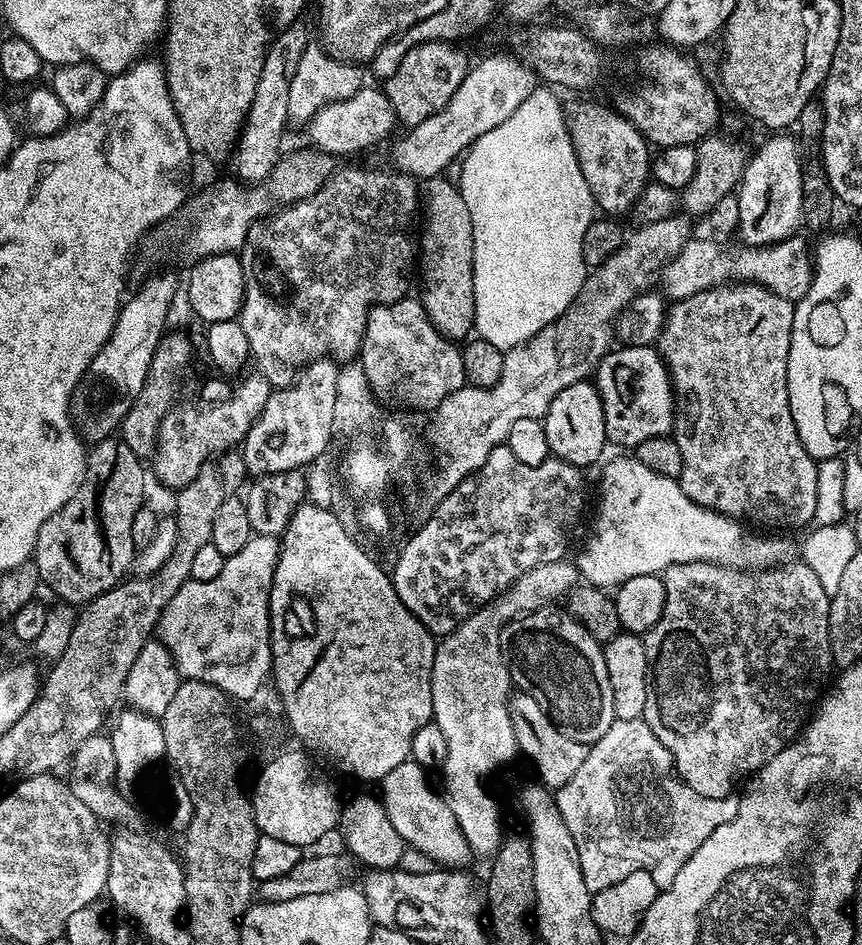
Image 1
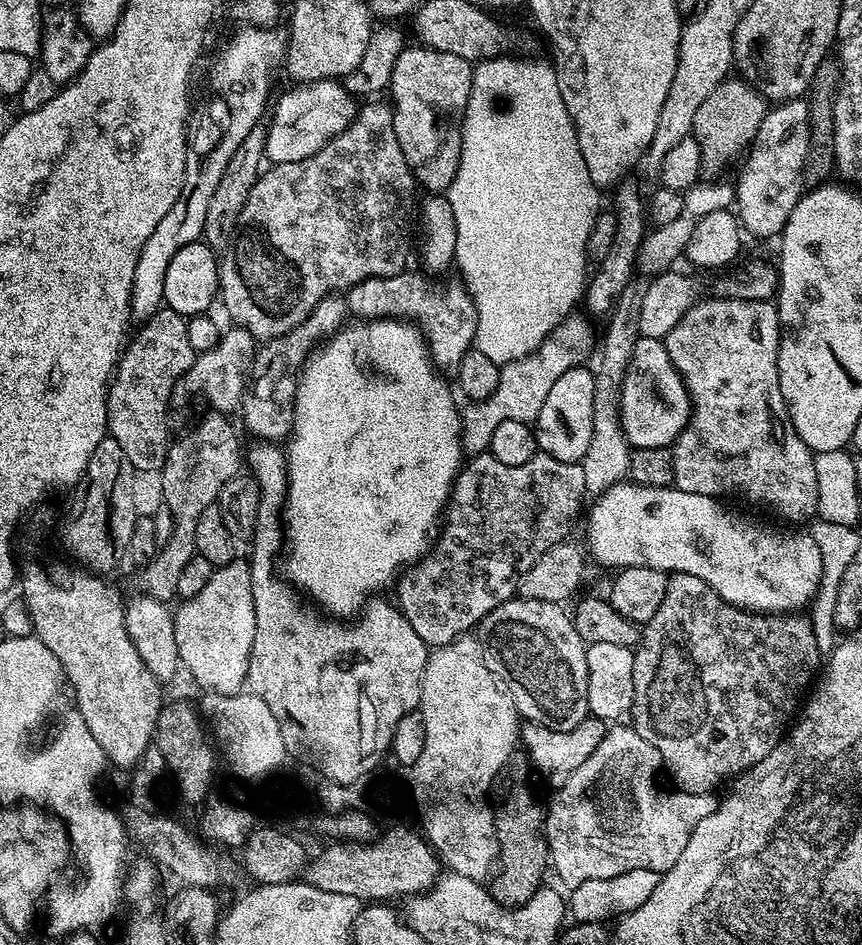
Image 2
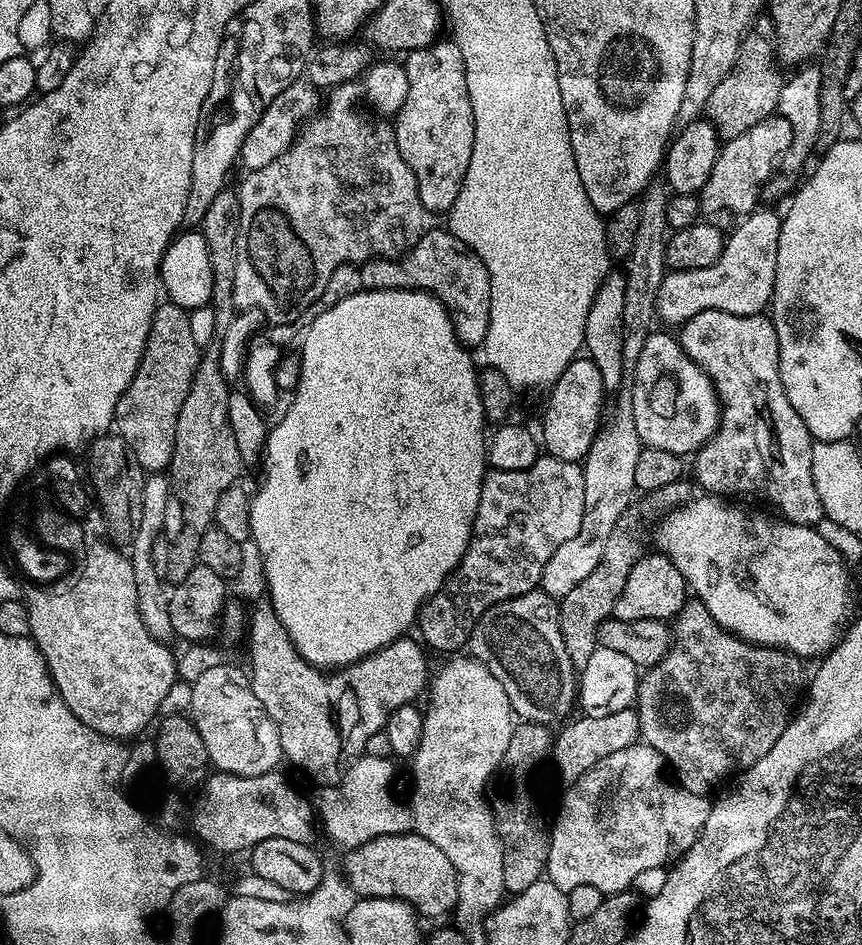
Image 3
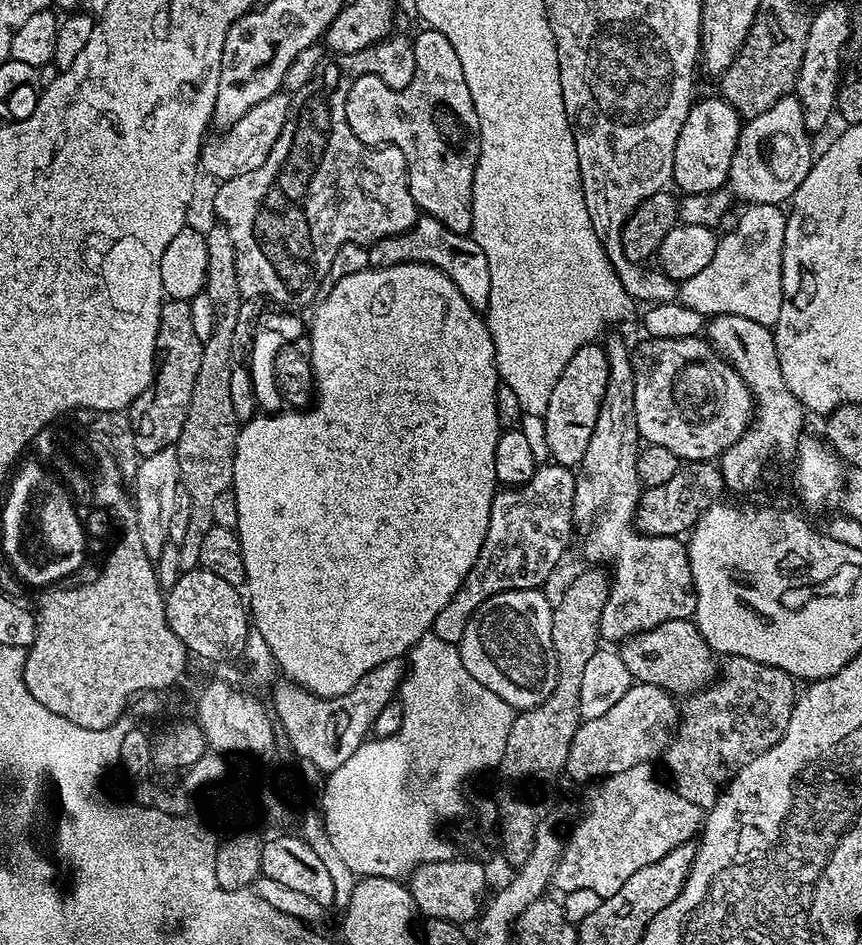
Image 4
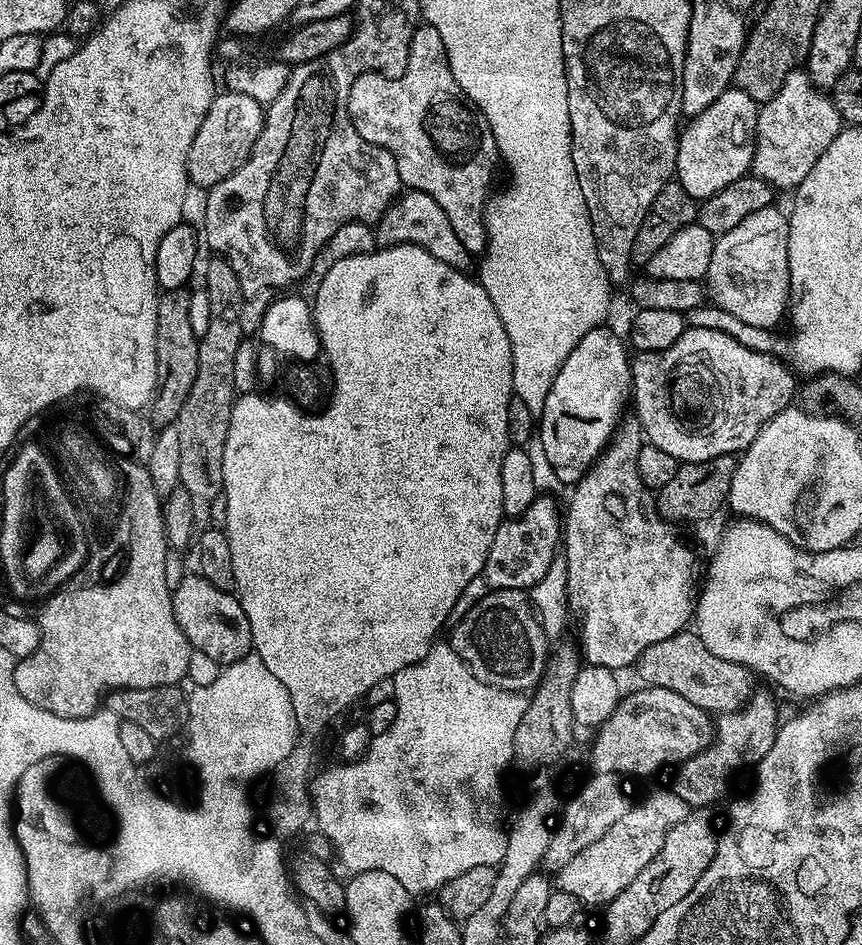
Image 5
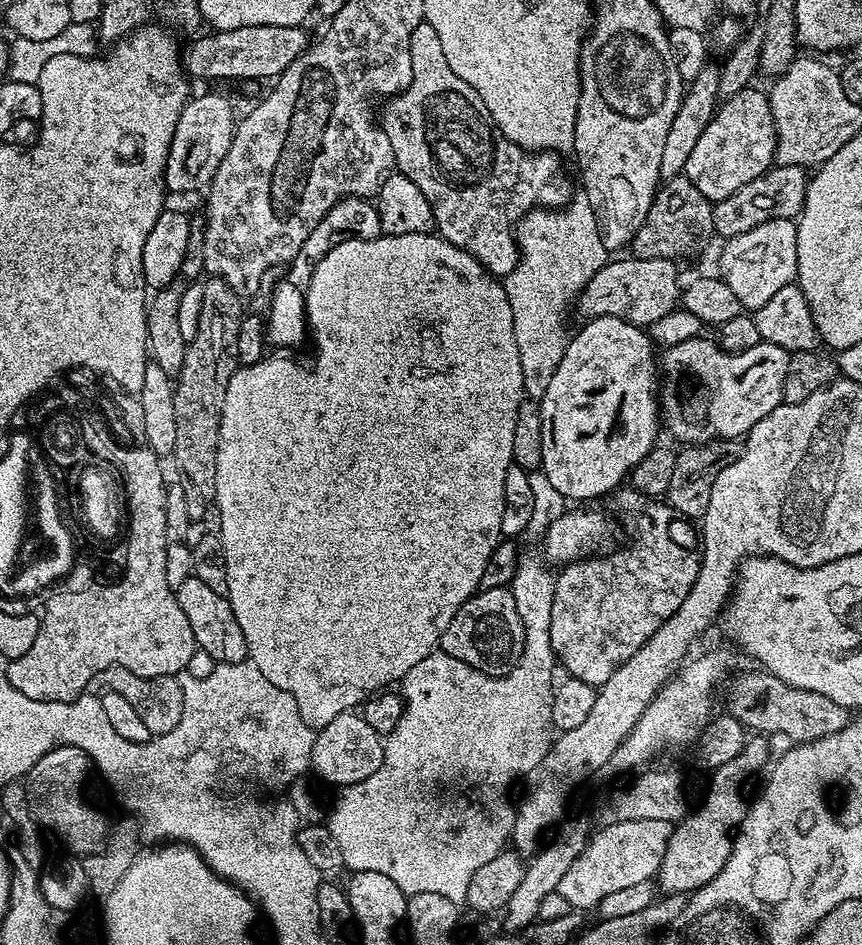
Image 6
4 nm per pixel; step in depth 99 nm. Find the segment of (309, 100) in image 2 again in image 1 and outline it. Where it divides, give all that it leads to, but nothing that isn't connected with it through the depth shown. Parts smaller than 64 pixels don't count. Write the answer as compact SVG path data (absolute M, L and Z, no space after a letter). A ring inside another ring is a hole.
M362 86L350 98L322 106L322 110L318 110L306 121L303 125L304 136L312 143L309 145L315 151L332 158L348 156L351 152L360 152L363 148L382 143L391 134L392 127L397 127L396 112L388 96L379 87L368 87Z

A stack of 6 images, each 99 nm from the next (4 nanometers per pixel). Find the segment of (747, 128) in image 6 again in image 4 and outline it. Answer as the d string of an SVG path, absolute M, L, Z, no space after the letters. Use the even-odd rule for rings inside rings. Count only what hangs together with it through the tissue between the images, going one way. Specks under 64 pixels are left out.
M723 98L697 99L682 122L678 146L674 146L672 180L684 194L702 194L725 187L730 174L730 162L738 146L742 117Z

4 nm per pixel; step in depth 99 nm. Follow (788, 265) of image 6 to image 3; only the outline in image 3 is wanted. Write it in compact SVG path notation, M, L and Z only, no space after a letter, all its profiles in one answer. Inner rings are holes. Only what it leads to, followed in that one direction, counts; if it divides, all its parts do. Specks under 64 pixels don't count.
M762 208L749 213L743 220L725 239L723 253L714 266L700 270L673 269L665 273L656 299L656 314L660 322L679 326L703 310L722 310L739 316L759 315L771 303L777 276L781 217Z

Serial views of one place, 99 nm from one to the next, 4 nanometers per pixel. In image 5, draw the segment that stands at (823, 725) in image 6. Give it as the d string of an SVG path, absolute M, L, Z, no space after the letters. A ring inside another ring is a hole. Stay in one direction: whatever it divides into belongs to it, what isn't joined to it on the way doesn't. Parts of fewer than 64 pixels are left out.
M692 630L662 638L662 642L654 642L654 646L647 648L636 661L634 672L644 679L641 681L645 685L674 690L674 694L682 694L682 698L694 702L694 706L709 714L736 712L752 697L758 683L757 677L746 666L738 662L726 662L726 658L710 654L710 650L706 650L704 643Z

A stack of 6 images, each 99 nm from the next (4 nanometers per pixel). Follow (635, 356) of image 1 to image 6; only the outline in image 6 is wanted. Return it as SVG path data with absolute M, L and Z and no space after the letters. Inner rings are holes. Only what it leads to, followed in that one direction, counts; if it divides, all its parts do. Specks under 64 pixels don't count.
M703 335L663 349L664 357L658 360L658 403L662 413L662 424L679 443L684 446L703 446L709 440L738 440L766 414L779 404L785 403L784 383L786 370L790 366L790 353L782 346L763 342L752 342L735 352L726 352L715 340L704 340Z

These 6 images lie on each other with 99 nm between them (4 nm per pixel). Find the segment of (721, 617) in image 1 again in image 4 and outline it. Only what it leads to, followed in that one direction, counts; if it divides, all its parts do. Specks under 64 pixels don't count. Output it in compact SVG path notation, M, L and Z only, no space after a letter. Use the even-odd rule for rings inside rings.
M727 657L718 679L708 687L692 693L679 705L678 727L662 757L662 763L672 771L672 776L676 779L676 791L690 802L703 805L704 795L711 788L719 789L722 782L731 780L738 770L742 770L742 766L754 762L758 754L766 754L766 750L770 750L770 746L774 746L782 734L786 734L786 726L790 726L790 714L798 699L796 687L797 681L786 674L786 670L778 670L762 662L750 662L750 658Z

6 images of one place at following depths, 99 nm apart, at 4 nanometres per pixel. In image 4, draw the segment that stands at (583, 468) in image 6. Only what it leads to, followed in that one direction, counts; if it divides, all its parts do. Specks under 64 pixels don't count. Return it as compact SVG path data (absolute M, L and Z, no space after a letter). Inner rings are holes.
M599 343L582 346L582 350L566 362L566 370L562 370L558 386L554 386L554 394L550 394L550 406L546 406L543 416L549 454L555 463L578 466L582 462L582 454L586 454L586 446L590 446L590 434L594 434L594 422L598 422L598 406L602 406L607 381L608 363Z

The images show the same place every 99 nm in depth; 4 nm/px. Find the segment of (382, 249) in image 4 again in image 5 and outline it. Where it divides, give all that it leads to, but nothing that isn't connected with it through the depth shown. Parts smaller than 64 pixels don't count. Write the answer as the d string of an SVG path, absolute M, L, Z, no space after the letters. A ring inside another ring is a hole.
M411 190L401 191L400 195L392 201L392 205L380 215L380 219L375 221L374 231L375 243L381 248L399 244L416 244L452 268L468 270L471 269L472 260L474 264L473 253L468 252L466 246L462 246L458 234L454 234L454 226L450 226L450 218L446 218L442 206L438 206L438 202L430 198L430 194Z

